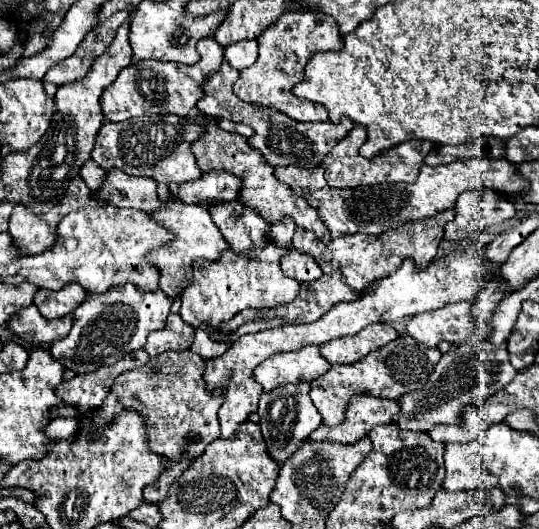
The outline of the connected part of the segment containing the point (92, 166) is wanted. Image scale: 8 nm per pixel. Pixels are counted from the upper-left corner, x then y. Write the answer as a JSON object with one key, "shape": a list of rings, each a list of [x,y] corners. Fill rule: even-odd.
{"shape":[[[88,160],[80,170],[80,178],[86,182],[90,192],[96,192],[96,188],[100,188],[100,184],[104,182],[104,176],[106,176],[106,170],[100,168],[94,160]]]}

